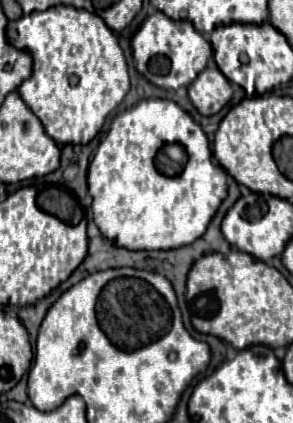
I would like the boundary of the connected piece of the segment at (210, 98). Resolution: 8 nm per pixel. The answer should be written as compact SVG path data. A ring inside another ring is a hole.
M207 67L189 85L189 99L201 115L219 113L229 103L231 95L231 83L225 79L225 75L221 75L217 67Z

